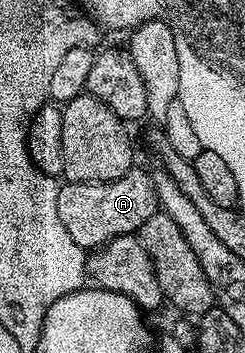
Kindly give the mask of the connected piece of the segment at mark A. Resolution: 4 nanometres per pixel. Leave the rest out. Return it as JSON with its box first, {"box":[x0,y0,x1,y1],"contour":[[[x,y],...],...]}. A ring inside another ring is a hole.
{"box":[58,169,159,252],"contour":[[[130,169],[126,176],[109,182],[65,181],[58,192],[58,216],[62,216],[62,224],[66,224],[70,240],[85,252],[104,246],[123,234],[136,234],[140,226],[159,210],[152,175],[147,169]]]}

